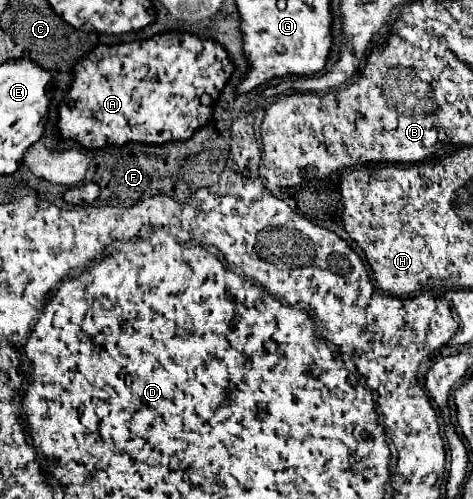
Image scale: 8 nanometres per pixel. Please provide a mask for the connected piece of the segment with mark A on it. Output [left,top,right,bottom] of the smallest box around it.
[60,32,234,150]

